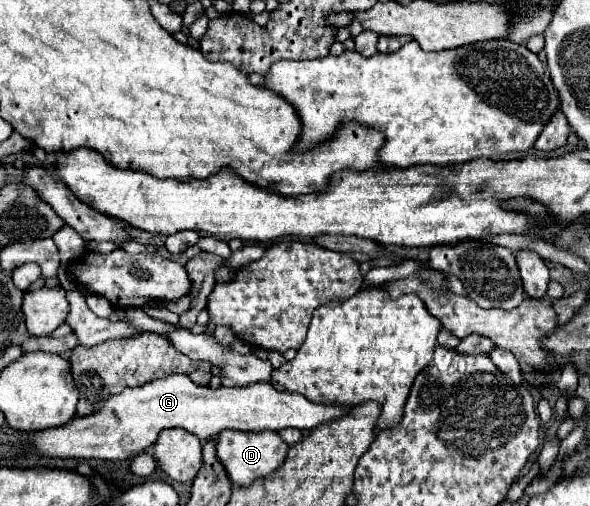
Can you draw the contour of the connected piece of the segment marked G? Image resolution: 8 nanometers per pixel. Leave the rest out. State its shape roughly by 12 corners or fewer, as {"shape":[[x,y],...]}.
{"shape":[[172,374],[32,434],[46,456],[128,460],[166,428],[312,430],[348,408],[270,382]]}

